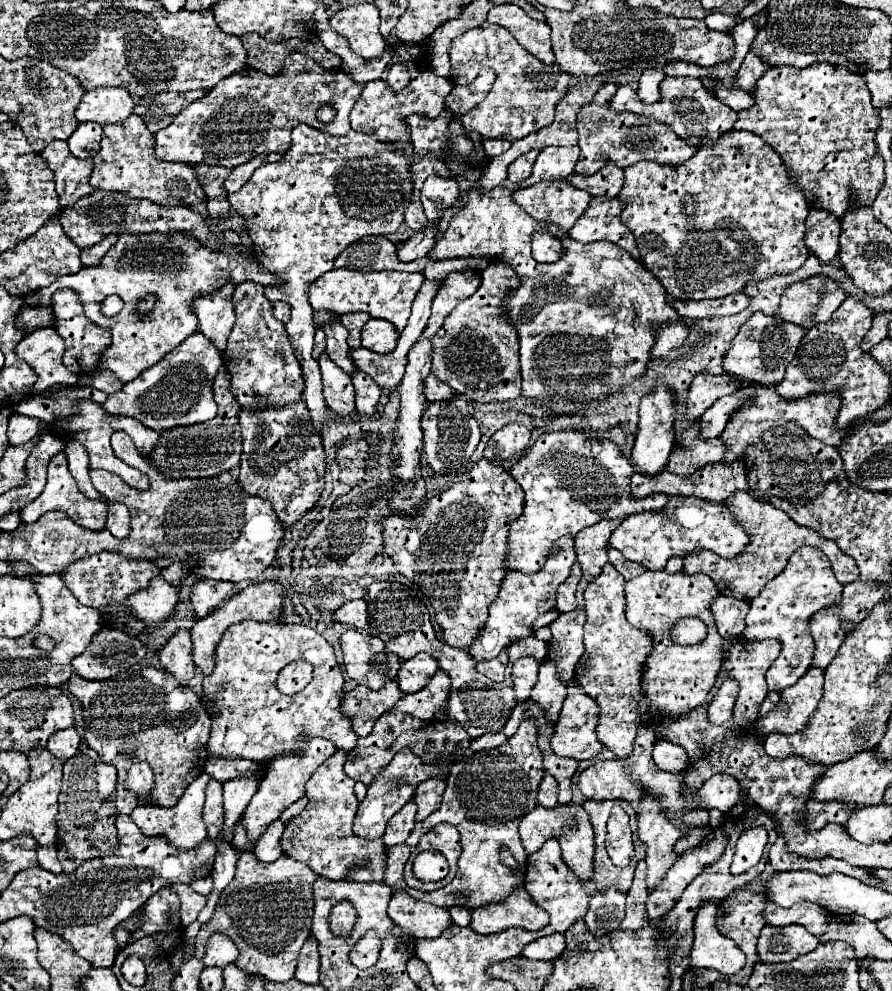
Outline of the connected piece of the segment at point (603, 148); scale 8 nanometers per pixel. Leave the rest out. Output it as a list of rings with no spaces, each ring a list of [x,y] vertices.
[[[606,83],[600,89],[600,93],[594,97],[592,105],[582,107],[582,111],[578,113],[576,129],[580,133],[582,153],[574,169],[576,173],[594,175],[608,159],[620,167],[634,165],[642,159],[650,159],[660,165],[678,167],[694,155],[694,149],[690,149],[690,145],[686,145],[682,139],[674,137],[674,131],[668,125],[662,125],[654,119],[634,115],[634,113],[612,113],[608,103],[610,103],[610,97],[614,97],[614,89],[616,89],[614,83]]]

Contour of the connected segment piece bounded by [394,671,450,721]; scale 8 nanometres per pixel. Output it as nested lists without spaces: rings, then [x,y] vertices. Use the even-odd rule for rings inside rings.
[[[438,671],[424,689],[404,695],[394,705],[394,711],[408,713],[422,721],[430,721],[444,707],[444,703],[448,699],[448,689],[450,689],[450,679],[446,677],[446,673]]]

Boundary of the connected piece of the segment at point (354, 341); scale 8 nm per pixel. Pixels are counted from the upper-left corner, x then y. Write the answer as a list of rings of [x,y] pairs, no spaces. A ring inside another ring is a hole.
[[[348,313],[342,317],[342,325],[350,331],[350,349],[358,349],[360,347],[360,331],[366,325],[366,321],[370,319],[368,313]]]

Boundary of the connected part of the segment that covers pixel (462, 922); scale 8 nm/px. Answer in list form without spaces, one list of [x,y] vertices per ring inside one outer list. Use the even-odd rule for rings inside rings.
[[[452,905],[448,911],[450,911],[452,921],[454,921],[458,927],[466,927],[466,925],[470,925],[470,913],[472,913],[470,909],[464,909],[464,907],[458,907],[458,905],[454,907],[454,905]]]

